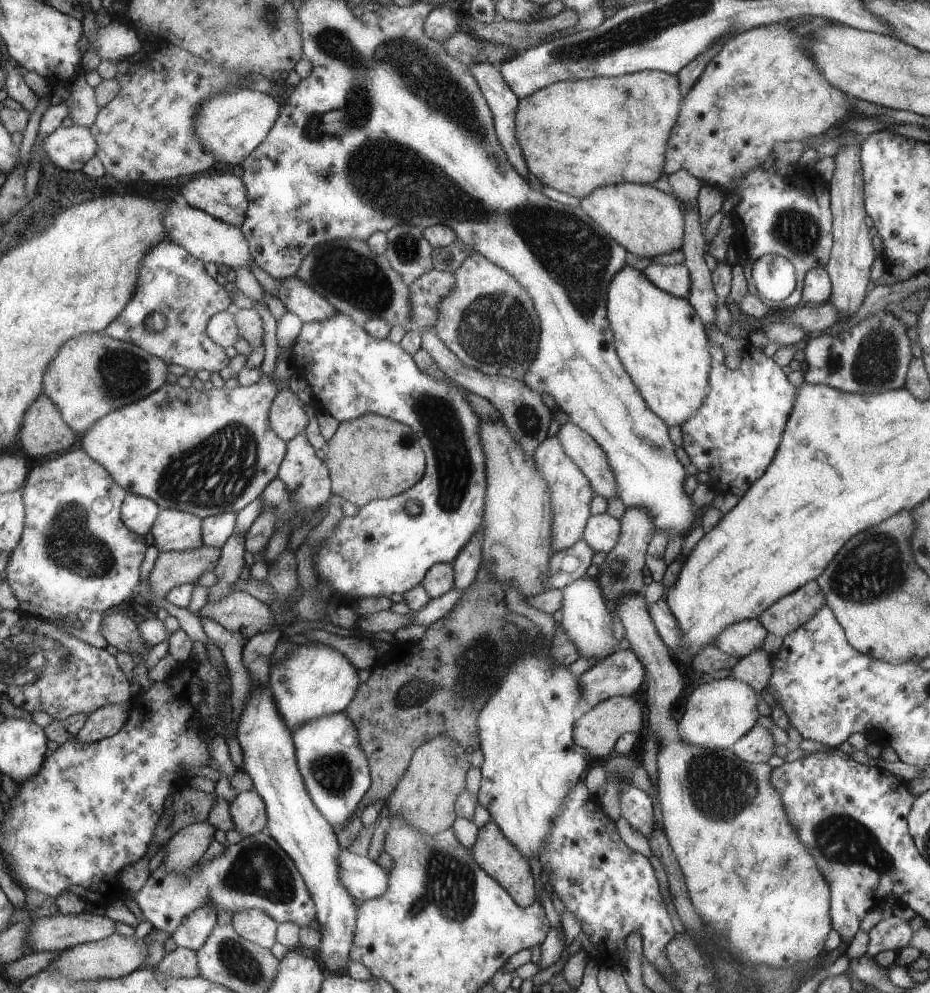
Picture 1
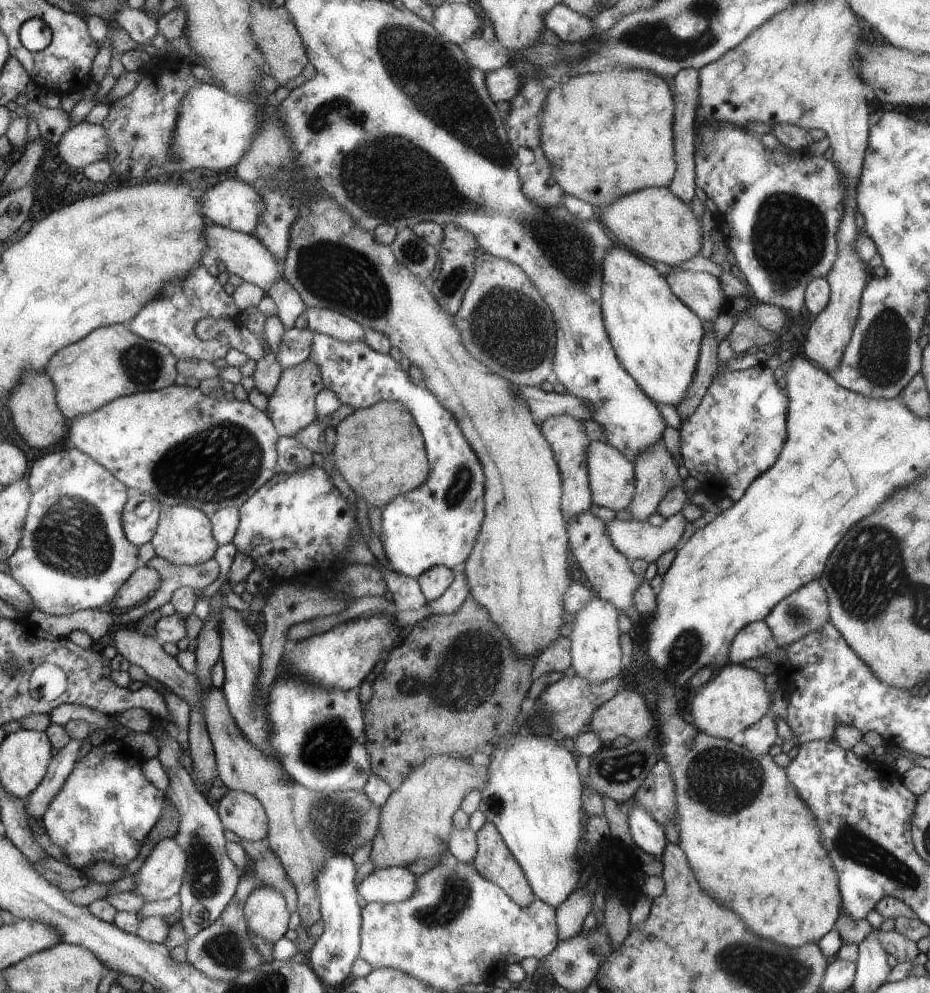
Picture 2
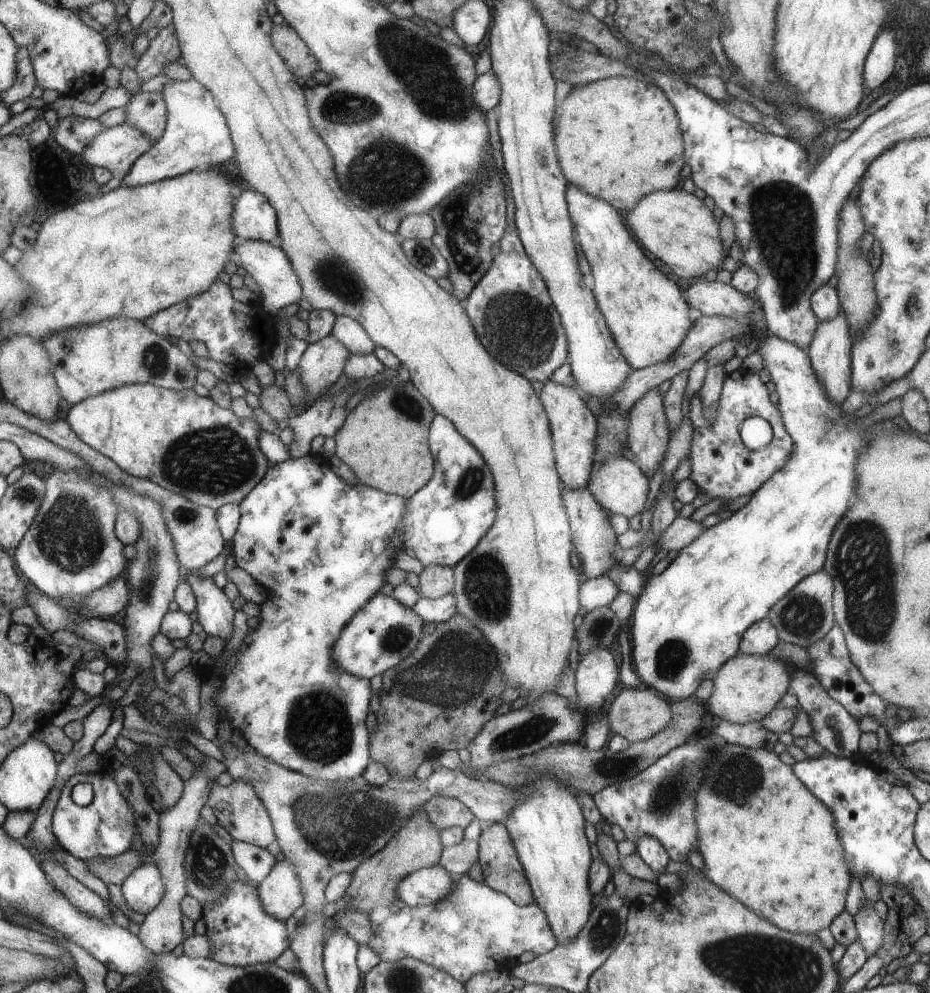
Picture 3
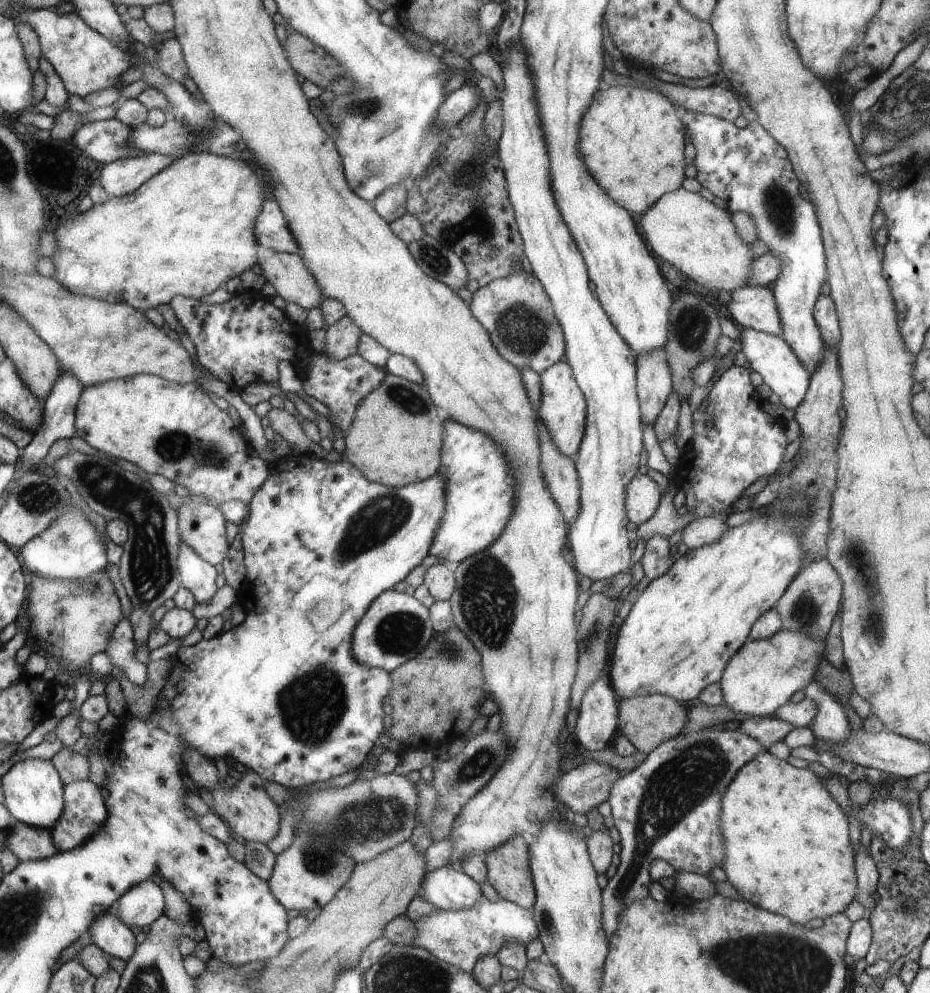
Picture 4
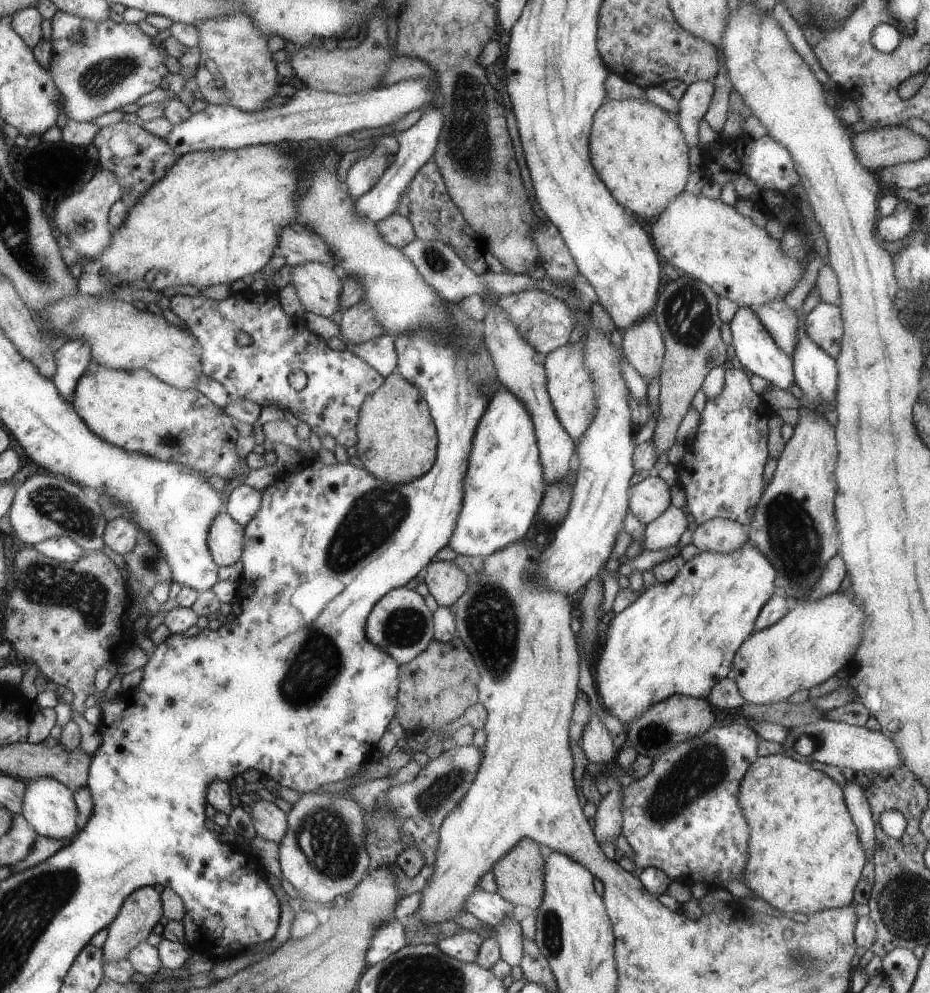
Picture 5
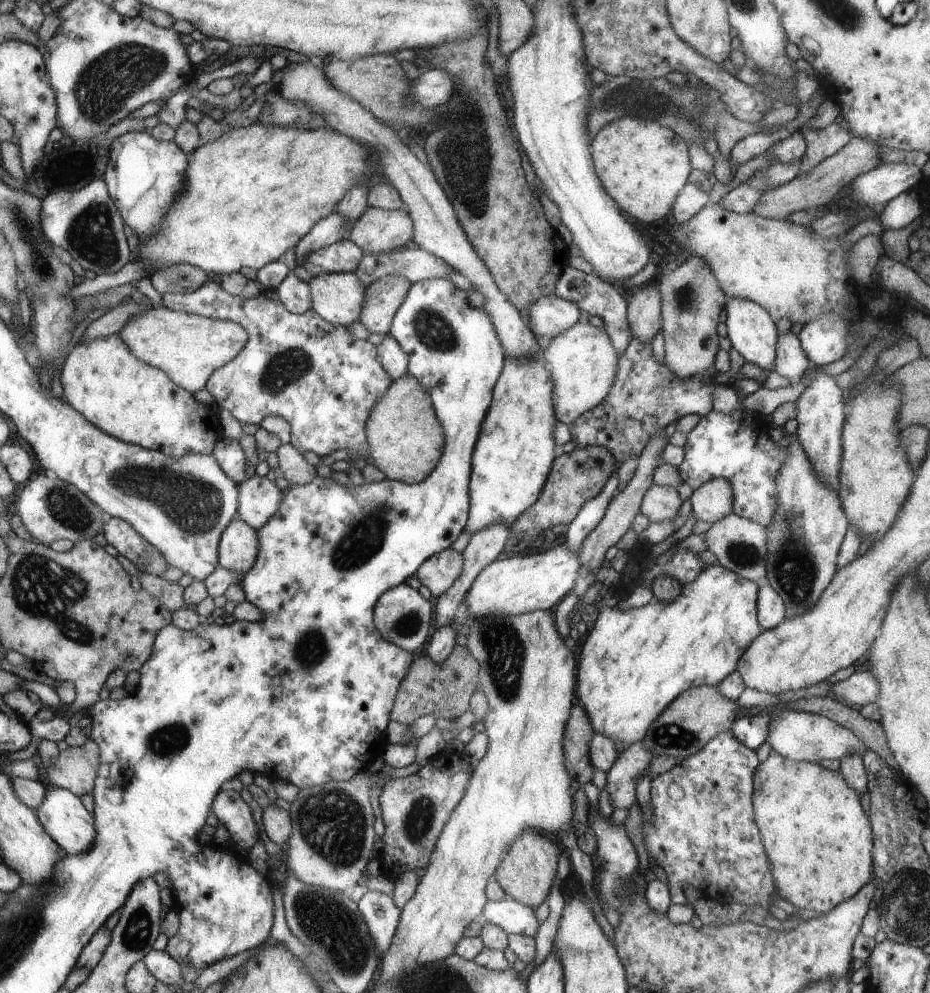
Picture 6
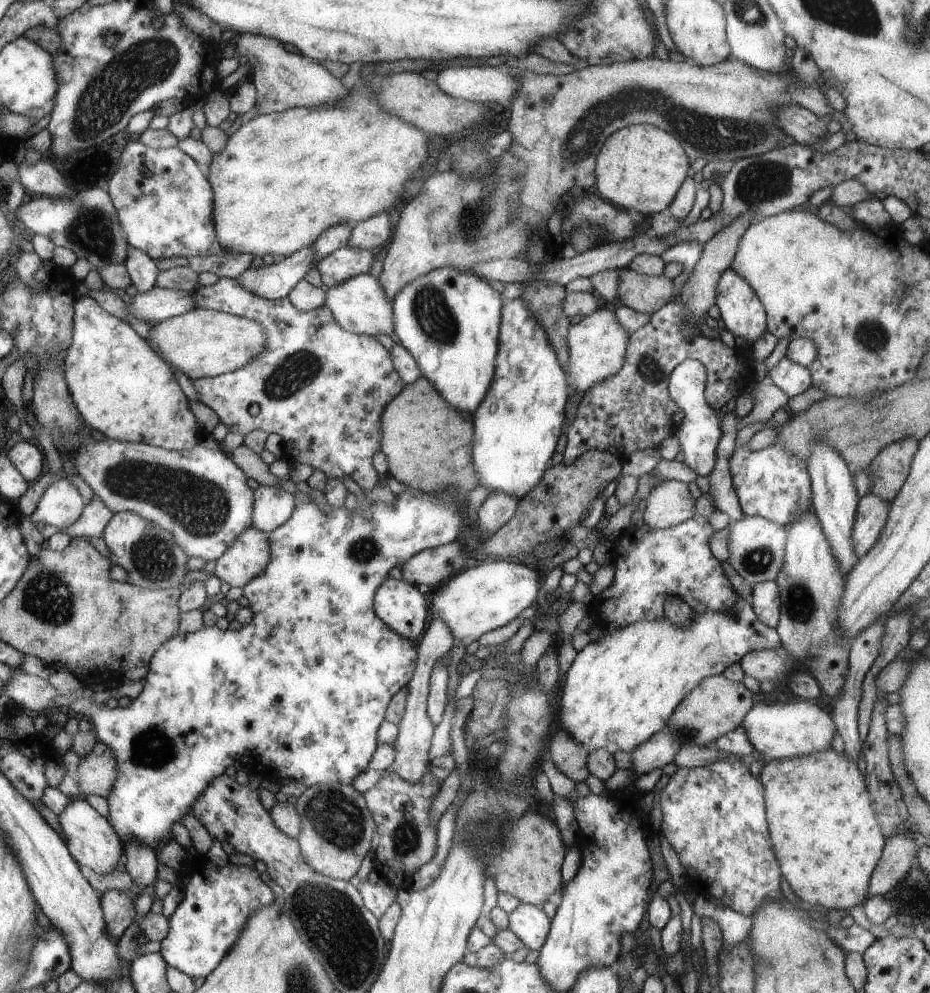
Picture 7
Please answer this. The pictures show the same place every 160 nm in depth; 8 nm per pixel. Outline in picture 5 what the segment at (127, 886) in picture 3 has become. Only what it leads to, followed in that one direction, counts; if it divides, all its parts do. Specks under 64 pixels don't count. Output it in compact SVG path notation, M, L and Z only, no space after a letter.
M148 885L132 892L128 895L126 902L122 906L119 914L109 924L108 936L101 949L103 950L103 964L110 961L126 959L129 952L140 943L147 942L152 928L162 922L162 904L160 904L160 894L154 890L152 885Z

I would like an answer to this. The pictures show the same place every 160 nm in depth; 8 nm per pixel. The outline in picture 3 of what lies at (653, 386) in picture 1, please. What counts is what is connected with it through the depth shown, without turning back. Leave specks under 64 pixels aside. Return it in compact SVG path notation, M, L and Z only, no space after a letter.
M571 182L569 186L567 204L576 228L576 238L580 240L582 254L590 264L593 292L620 352L627 357L633 370L678 355L694 326L690 320L690 306L680 288L661 271L658 272L652 260L638 248L625 218L615 205L600 197L594 198Z

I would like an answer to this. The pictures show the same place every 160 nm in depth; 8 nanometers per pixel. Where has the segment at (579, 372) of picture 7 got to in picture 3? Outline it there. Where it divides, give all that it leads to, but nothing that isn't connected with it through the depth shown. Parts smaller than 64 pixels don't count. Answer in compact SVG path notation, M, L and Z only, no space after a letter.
M552 378L543 382L540 400L546 410L554 436L555 463L564 488L579 489L590 482L595 454L595 440L598 438L598 422L595 413L587 405L583 394L576 386L556 383Z

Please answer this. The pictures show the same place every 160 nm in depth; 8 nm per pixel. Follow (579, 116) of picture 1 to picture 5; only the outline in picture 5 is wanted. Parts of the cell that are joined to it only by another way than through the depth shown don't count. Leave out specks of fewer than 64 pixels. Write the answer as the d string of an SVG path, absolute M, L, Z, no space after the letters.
M646 99L608 100L595 112L591 161L612 196L625 209L648 220L660 216L684 190L688 176L688 144L678 124Z

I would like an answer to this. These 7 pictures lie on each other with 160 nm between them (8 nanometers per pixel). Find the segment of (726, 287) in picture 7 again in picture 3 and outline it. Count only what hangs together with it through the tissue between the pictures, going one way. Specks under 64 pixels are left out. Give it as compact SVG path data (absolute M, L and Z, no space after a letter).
M768 335L758 344L758 354L763 358L763 366L768 370L772 382L778 392L778 404L782 413L785 428L795 441L795 451L791 459L784 465L782 470L775 472L766 483L762 484L753 494L750 502L742 509L734 511L734 515L727 520L721 520L716 526L708 527L700 536L693 540L688 546L685 546L669 566L660 574L650 576L646 580L644 590L637 596L632 614L632 658L634 658L634 670L639 676L642 685L646 686L660 694L664 694L672 700L686 700L692 698L704 679L713 680L719 668L727 663L728 660L738 655L740 643L743 634L759 620L766 619L771 612L771 608L779 602L783 596L792 590L802 579L811 575L813 572L820 571L826 566L826 548L830 542L830 536L840 522L840 518L846 514L850 500L854 496L856 488L856 478L854 478L854 466L856 466L856 456L862 452L862 448L868 444L868 438L872 436L875 439L875 428L879 424L866 428L866 432L858 432L854 426L856 418L844 418L840 416L841 407L836 405L830 397L827 396L826 389L823 388L816 376L815 369L811 364L811 357L806 350L801 349L798 345L792 344L791 341L781 339L774 335Z

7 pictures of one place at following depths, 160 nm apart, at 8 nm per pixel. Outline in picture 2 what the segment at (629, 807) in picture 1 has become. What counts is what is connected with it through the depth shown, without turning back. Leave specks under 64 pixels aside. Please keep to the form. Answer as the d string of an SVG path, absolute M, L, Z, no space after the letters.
M633 805L628 816L634 847L660 859L668 844L664 829L657 824L645 808L638 805Z

